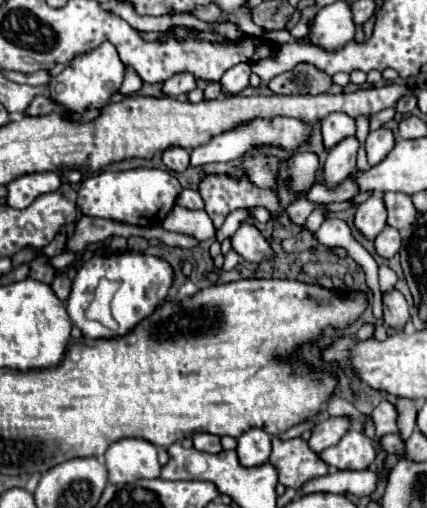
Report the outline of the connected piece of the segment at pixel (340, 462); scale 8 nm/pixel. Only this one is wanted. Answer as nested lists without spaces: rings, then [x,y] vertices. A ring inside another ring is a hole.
[[[348,430],[336,446],[320,452],[320,458],[336,470],[366,470],[374,456],[372,442],[358,430]]]

